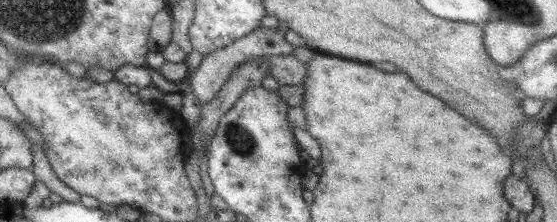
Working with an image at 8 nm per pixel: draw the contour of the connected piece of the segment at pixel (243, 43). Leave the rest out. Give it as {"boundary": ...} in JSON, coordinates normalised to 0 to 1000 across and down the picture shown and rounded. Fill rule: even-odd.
{"boundary":[[[461,122],[452,144],[447,144],[429,176],[422,176],[418,194],[393,212],[384,234],[361,257],[357,293],[341,324],[339,383],[343,414],[357,450],[357,468],[364,473],[390,432],[390,414],[404,374],[404,360],[413,342],[415,320],[425,284],[440,275],[440,266],[479,252],[479,248],[519,248],[526,239],[526,212],[508,171],[497,126]]]}

